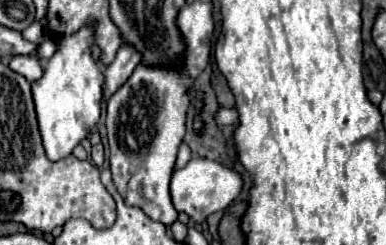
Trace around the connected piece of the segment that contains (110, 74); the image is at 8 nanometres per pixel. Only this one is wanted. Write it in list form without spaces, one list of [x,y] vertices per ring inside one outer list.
[[[121,45],[117,51],[115,61],[103,71],[105,83],[103,83],[103,99],[109,99],[133,73],[133,69],[139,65],[139,55],[133,51],[133,47]]]

